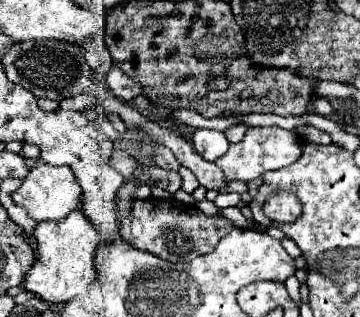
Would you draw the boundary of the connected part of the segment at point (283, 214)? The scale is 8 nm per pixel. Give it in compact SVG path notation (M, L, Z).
M282 191L270 196L263 211L272 222L286 224L294 222L301 215L302 205L294 194Z

